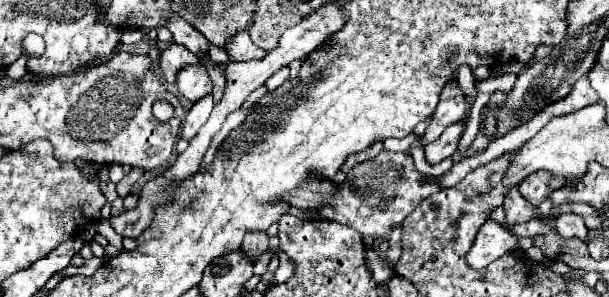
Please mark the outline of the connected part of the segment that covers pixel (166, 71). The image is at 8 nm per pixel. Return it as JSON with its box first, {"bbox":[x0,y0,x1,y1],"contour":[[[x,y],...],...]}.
{"bbox":[157,45,199,83],"contour":[[[169,45],[163,53],[161,53],[161,61],[159,61],[159,67],[157,67],[157,73],[167,81],[167,83],[175,83],[177,79],[177,71],[181,71],[181,67],[187,67],[187,65],[195,65],[199,63],[199,57],[193,55],[191,51],[187,51],[183,45]]]}

